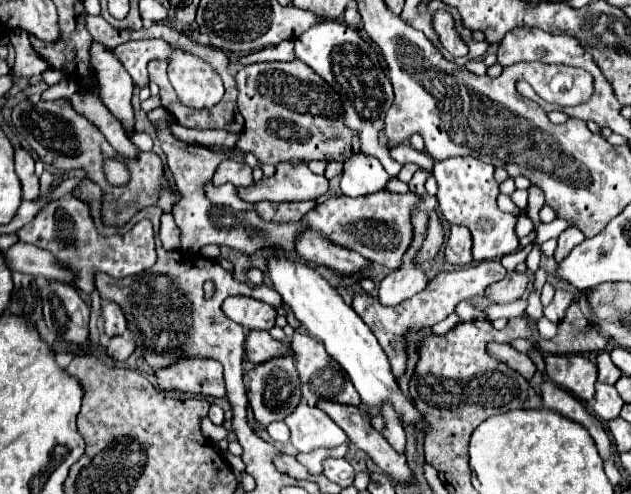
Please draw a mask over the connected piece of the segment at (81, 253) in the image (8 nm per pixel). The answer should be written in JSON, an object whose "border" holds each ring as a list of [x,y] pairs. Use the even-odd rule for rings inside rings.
{"border":[[[65,194],[57,202],[49,202],[35,216],[33,222],[29,222],[27,226],[23,226],[19,230],[19,240],[45,248],[59,262],[67,264],[73,270],[73,274],[77,276],[75,286],[85,294],[91,294],[91,290],[95,290],[95,284],[93,284],[95,272],[107,272],[115,278],[125,278],[125,276],[135,276],[139,272],[149,270],[157,260],[153,226],[149,220],[137,222],[125,234],[115,234],[115,236],[107,238],[95,230],[93,220],[89,216],[89,206],[85,202],[73,198],[71,194]]]}

